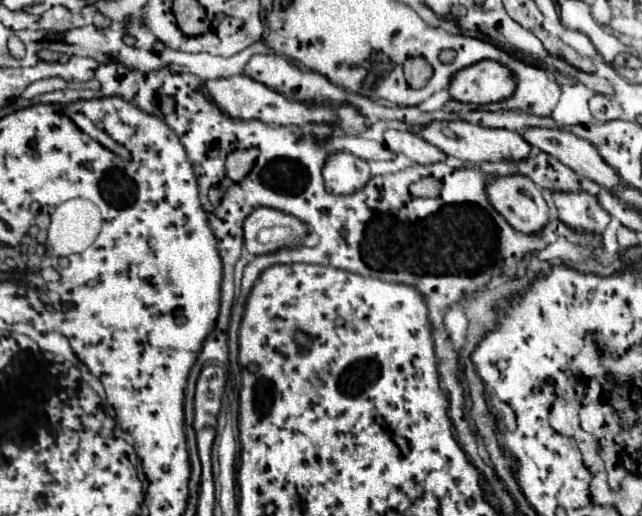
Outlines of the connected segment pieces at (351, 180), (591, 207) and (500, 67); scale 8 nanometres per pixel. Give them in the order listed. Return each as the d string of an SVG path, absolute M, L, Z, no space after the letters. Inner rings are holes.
M334 152L328 156L322 176L328 192L332 194L352 194L370 180L370 168L366 160L350 152Z
M552 192L552 200L558 208L558 218L574 230L604 232L610 222L608 212L588 192Z
M482 60L478 64L472 64L454 74L450 82L452 98L472 104L502 102L508 100L514 90L516 76L508 66L496 60Z

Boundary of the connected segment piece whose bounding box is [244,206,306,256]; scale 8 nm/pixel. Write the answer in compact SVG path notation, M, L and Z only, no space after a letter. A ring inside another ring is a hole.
M260 206L256 210L252 210L246 220L244 220L244 248L250 252L250 254L268 254L268 252L274 252L282 246L282 242L270 242L270 244L262 244L258 242L258 232L262 228L276 228L276 226L284 226L284 228L290 228L292 230L292 240L298 242L298 236L304 234L306 226L304 222L300 222L298 218L290 216L290 214L284 214L280 210L274 210L274 208L266 208L266 206Z

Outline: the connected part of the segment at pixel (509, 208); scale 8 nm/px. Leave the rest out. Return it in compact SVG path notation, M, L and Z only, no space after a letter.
M522 174L496 176L486 184L488 202L524 234L542 230L548 224L548 206L536 184Z

